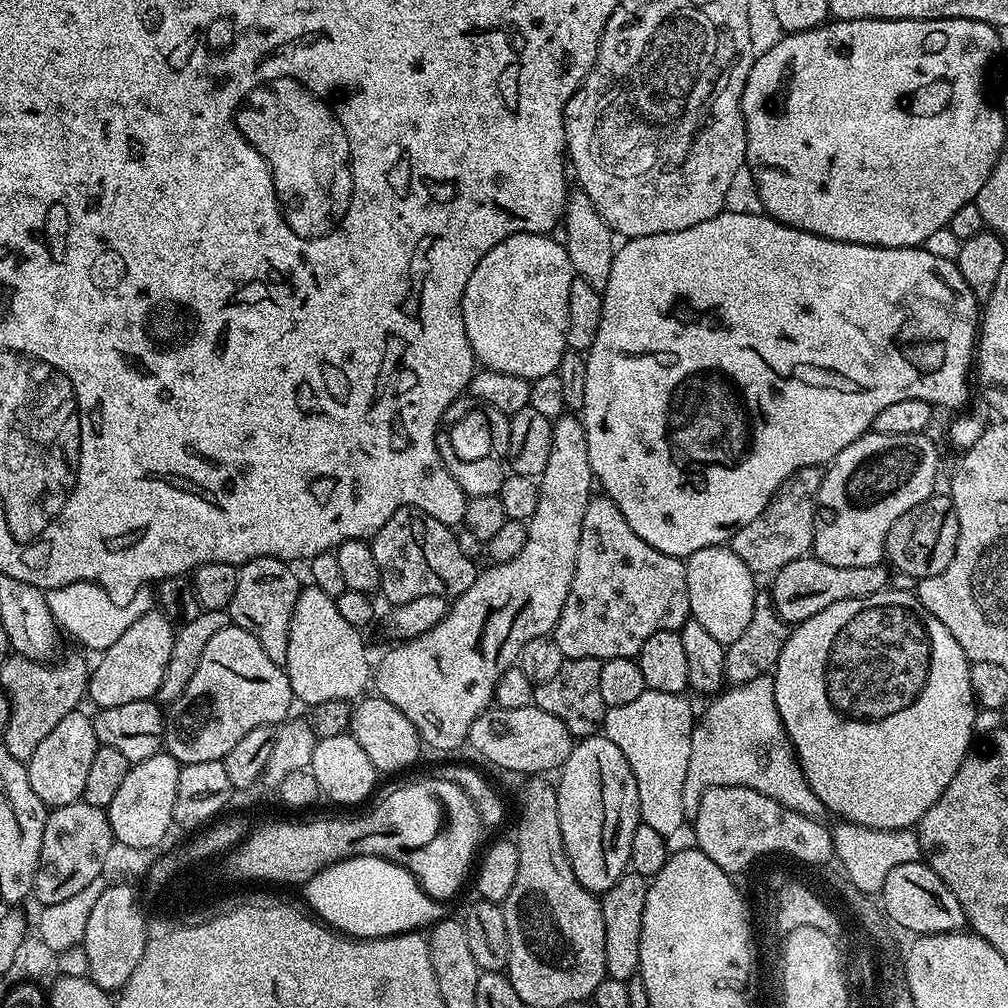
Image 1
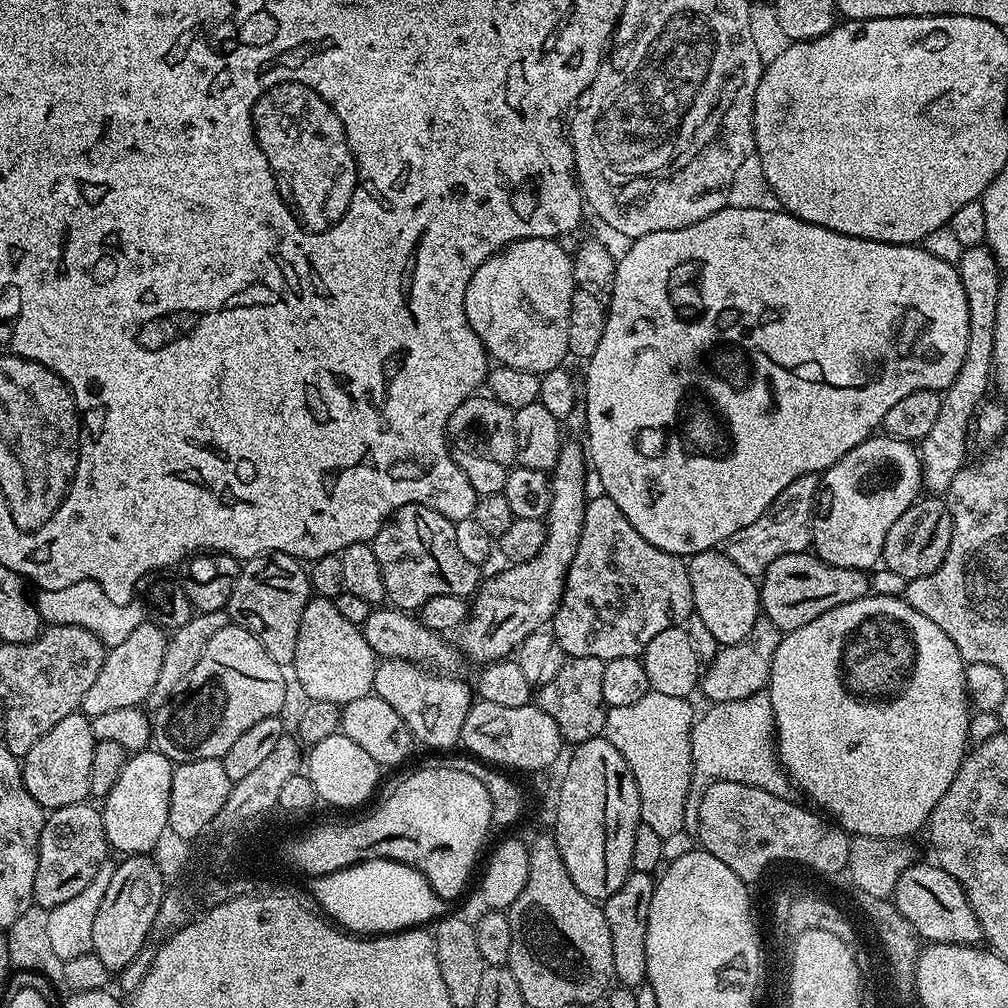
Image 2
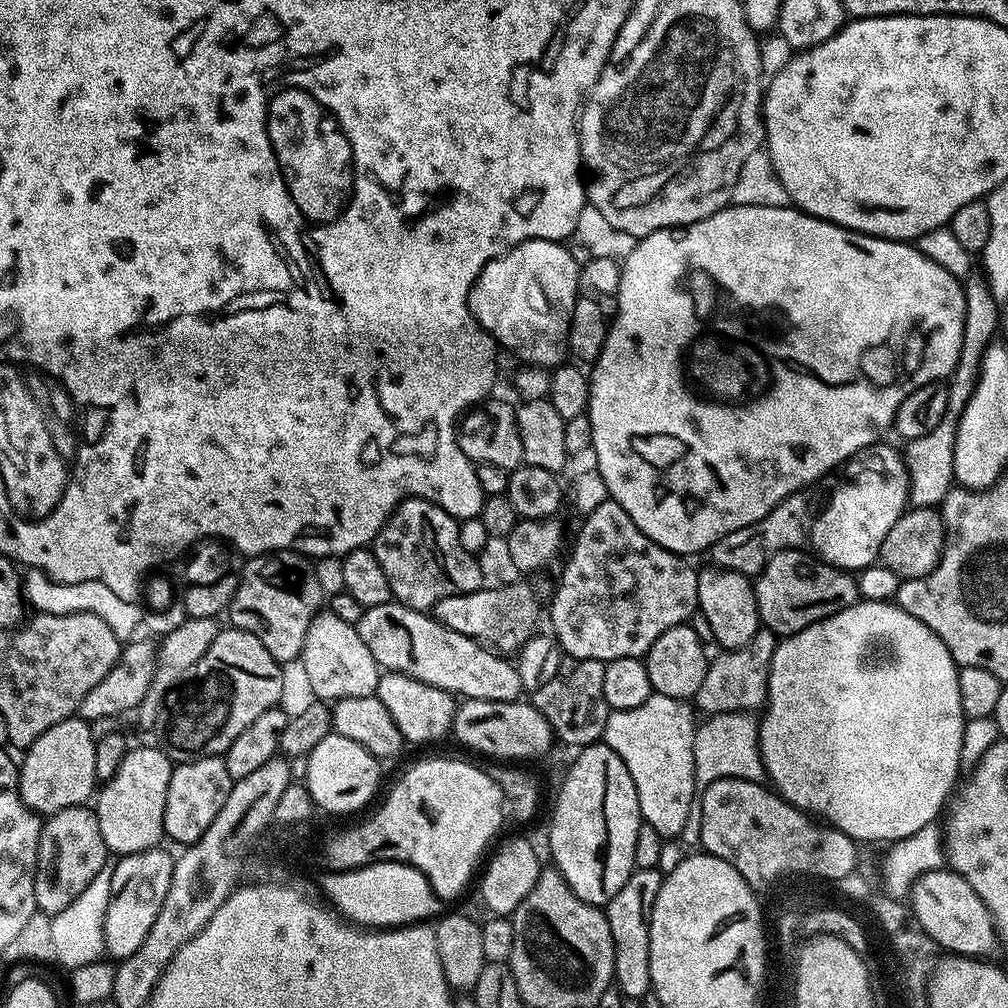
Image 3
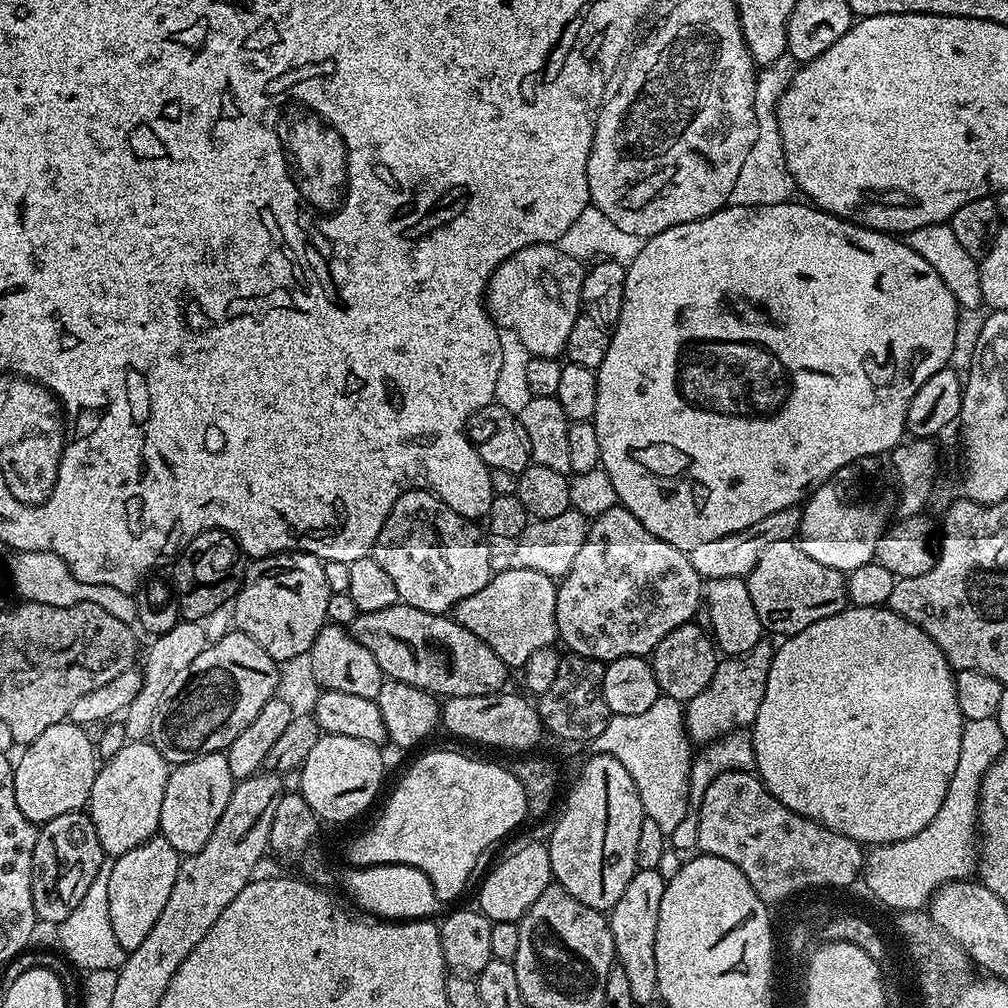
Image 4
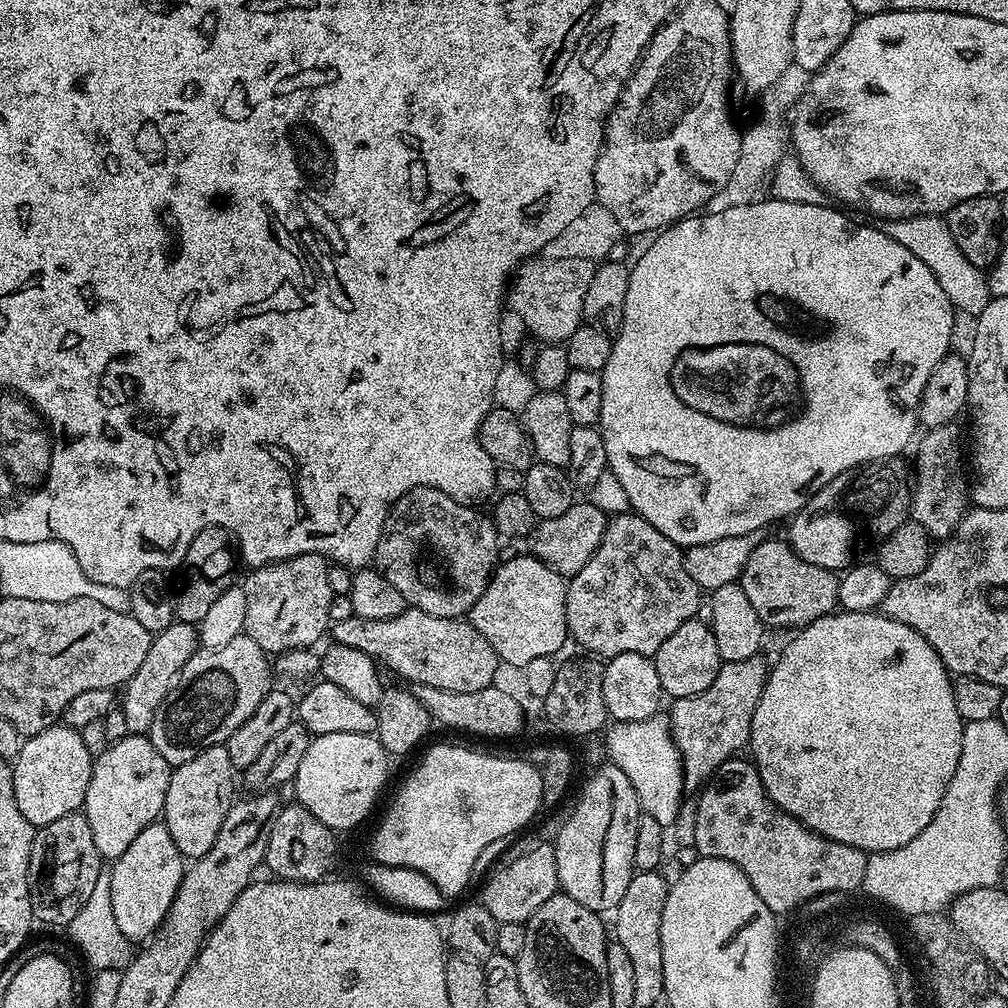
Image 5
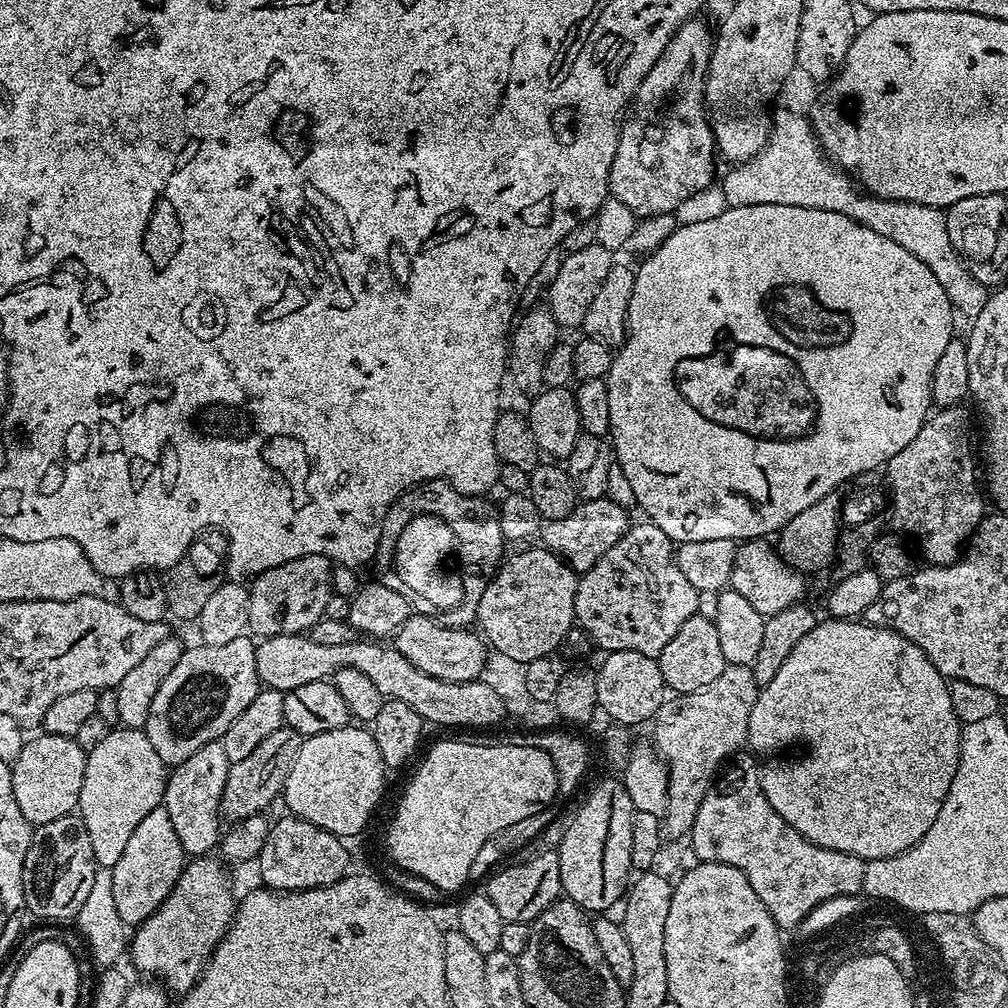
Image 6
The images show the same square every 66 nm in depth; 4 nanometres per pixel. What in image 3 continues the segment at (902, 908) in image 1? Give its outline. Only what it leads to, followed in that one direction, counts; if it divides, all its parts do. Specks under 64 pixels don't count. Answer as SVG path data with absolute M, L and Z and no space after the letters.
M942 867L936 872L922 874L922 878L918 878L912 887L910 907L922 930L945 953L988 958L992 951L997 951L996 923L992 921L986 902L982 902L982 898L974 892L974 886L970 886L970 882L966 882L966 878L957 872Z

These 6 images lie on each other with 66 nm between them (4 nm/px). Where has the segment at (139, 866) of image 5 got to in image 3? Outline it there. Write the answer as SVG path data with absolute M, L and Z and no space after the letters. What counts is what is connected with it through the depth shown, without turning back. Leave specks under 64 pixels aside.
M157 846L154 848L147 848L141 852L135 852L129 856L121 856L117 862L117 868L114 870L113 881L110 882L110 894L112 897L109 900L109 906L106 907L105 916L105 953L113 961L119 962L130 958L130 954L134 954L134 950L138 950L138 946L142 946L142 942L146 942L146 934L150 934L150 926L154 926L154 918L158 918L158 910L162 910L162 902L166 902L166 890L170 890L170 878L172 877L172 865L174 863L173 853L163 852L163 847Z

